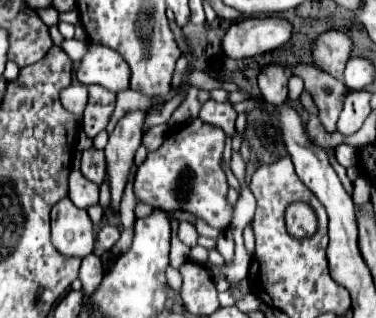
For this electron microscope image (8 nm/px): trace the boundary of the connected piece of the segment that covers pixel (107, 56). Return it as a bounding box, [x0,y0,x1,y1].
[75,39,129,91]

